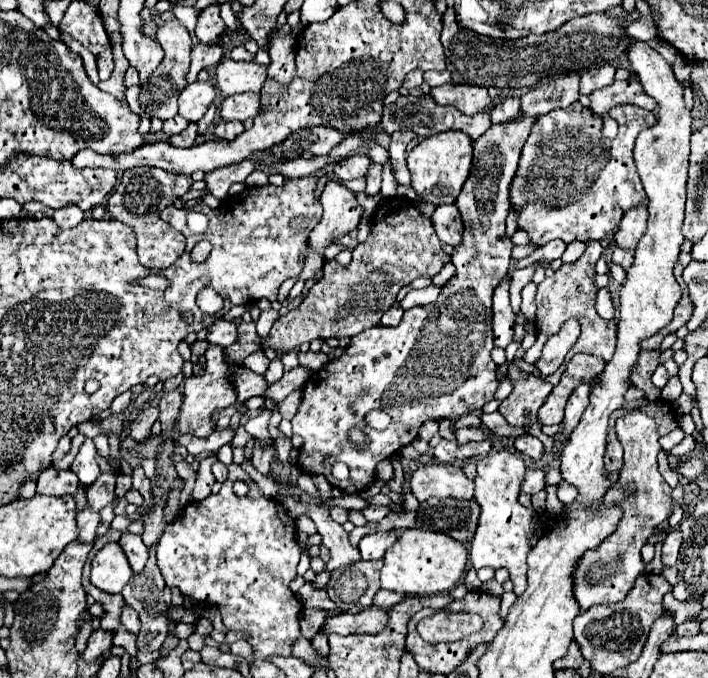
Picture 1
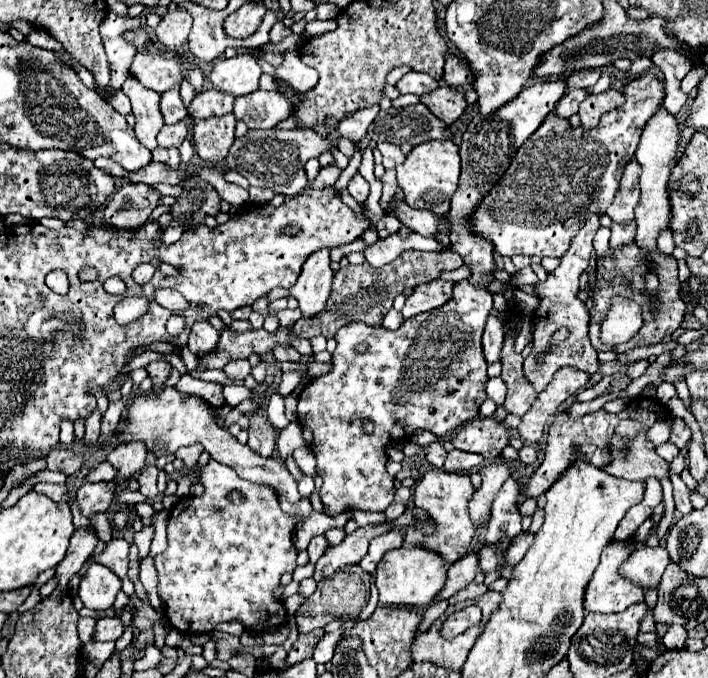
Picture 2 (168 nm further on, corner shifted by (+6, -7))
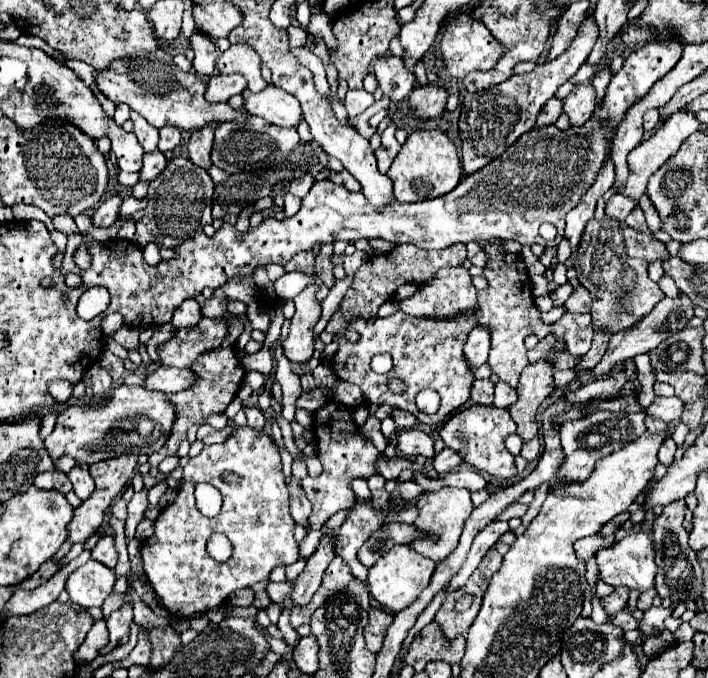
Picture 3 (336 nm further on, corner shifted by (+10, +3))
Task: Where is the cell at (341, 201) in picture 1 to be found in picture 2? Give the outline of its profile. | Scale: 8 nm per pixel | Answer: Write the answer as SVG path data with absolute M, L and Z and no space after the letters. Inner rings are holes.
M319 250L307 258L303 264L301 276L288 290L281 287L274 288L267 294L269 302L279 298L293 296L299 302L299 310L303 318L313 318L325 310L327 298L331 294L331 280L333 270L329 266L329 250Z

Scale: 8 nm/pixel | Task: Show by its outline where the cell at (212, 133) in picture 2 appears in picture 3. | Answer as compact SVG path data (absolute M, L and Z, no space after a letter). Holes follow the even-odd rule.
M211 122L199 130L195 130L189 138L187 150L189 150L189 160L201 168L211 166L211 148L213 148L213 138L219 122Z

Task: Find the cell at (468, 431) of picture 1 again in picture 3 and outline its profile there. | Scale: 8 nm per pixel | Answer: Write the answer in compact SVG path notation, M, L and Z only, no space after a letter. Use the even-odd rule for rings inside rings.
M471 406L471 408L465 408L457 414L453 414L449 418L449 422L441 428L441 438L443 442L457 450L459 454L465 454L465 464L469 466L475 466L483 472L487 472L489 476L497 478L497 480L507 480L507 478L513 478L517 474L517 468L515 468L515 462L513 462L513 454L507 452L503 440L507 434L513 434L515 432L515 422L513 418L509 416L509 410L503 410L503 408L495 408L495 406Z

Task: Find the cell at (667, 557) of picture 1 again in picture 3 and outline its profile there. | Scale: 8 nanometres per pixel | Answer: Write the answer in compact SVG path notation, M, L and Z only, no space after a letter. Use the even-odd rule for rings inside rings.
M631 532L623 540L615 542L611 548L597 552L597 564L601 578L611 586L625 586L637 592L645 592L653 586L657 564L655 564L655 546L645 532Z

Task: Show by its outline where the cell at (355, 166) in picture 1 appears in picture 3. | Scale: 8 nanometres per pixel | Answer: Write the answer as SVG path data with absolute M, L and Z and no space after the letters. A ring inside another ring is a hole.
M303 174L301 178L297 178L289 188L285 188L285 190L289 190L291 194L295 194L295 196L299 196L299 198L303 198L305 194L307 194L307 190L313 186L313 182L315 182L315 176L313 174Z

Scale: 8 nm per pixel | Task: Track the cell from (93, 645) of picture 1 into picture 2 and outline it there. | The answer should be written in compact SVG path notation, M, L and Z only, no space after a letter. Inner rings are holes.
M105 616L97 620L97 632L93 642L107 642L117 640L123 634L123 622L119 616Z

